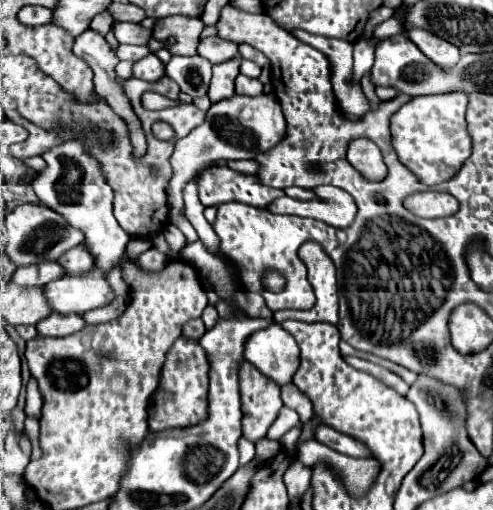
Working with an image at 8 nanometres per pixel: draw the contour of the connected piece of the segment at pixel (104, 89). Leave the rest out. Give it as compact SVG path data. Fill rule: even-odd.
M86 30L82 32L80 36L76 36L74 40L74 46L72 46L72 52L78 56L78 58L84 58L88 62L88 66L94 70L94 86L96 86L96 92L100 96L106 98L106 102L116 110L116 114L120 114L128 126L130 126L130 138L132 138L132 146L134 146L134 154L136 156L142 156L146 152L146 138L144 138L144 132L140 128L140 122L136 118L136 114L132 112L132 106L130 102L126 100L126 96L122 94L122 88L120 88L120 80L116 80L116 74L114 74L114 66L118 64L118 58L116 54L110 50L110 46L106 44L104 36L100 36L98 32L94 30Z

